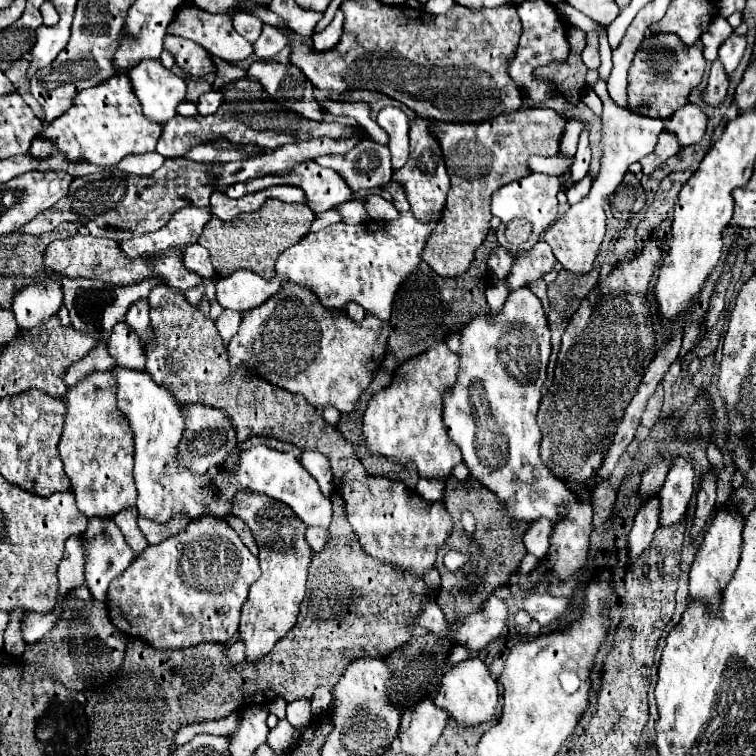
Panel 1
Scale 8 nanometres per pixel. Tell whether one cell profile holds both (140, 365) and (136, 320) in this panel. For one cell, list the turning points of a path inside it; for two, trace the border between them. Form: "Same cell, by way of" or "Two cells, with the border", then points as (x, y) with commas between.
Two cells, with the border (124, 322), (138, 336), (138, 339), (140, 339), (142, 345), (145, 346)

